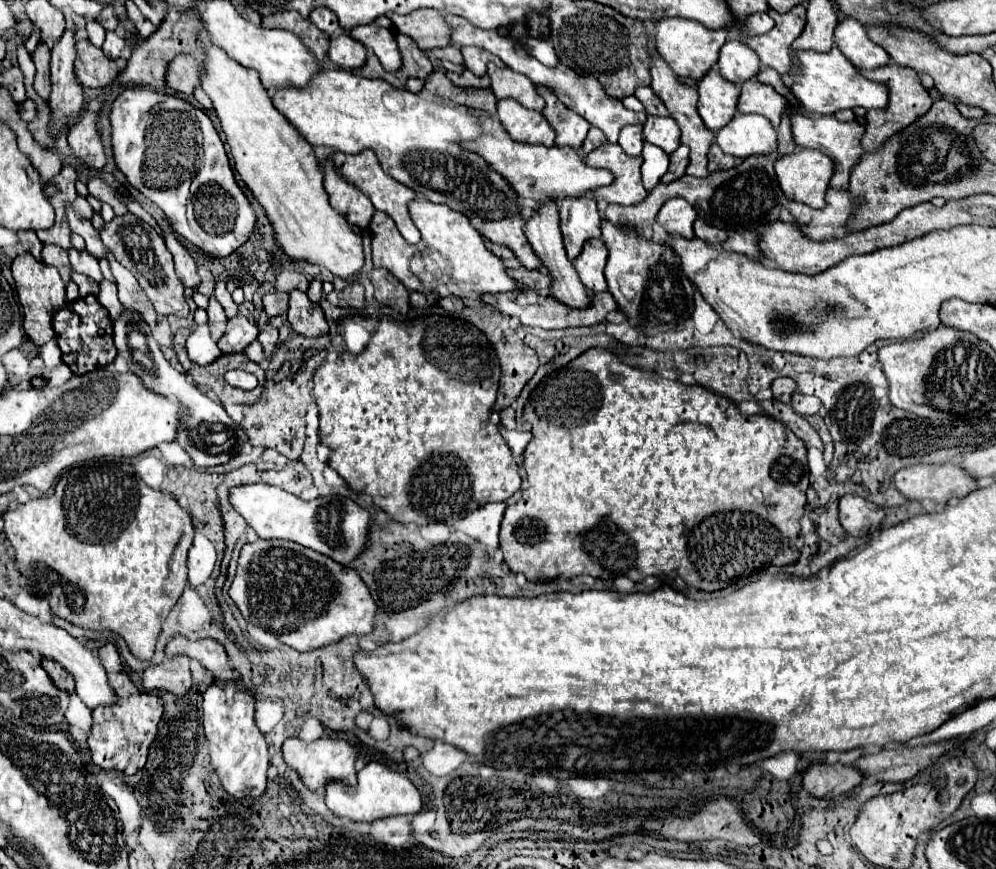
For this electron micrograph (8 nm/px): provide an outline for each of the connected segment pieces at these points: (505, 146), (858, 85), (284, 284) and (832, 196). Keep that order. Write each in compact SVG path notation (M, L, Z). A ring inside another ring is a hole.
M473 111L473 115L481 119L483 135L477 141L469 143L467 149L477 151L495 171L499 171L511 183L511 187L521 197L533 197L539 203L547 203L553 199L559 201L563 197L575 199L575 197L581 197L585 193L591 193L599 187L607 187L609 183L613 183L611 171L589 167L571 147L555 145L547 149L545 145L529 145L529 143L513 141L509 133L503 129L503 125L499 123L499 119L487 117L485 113L477 113L477 111Z
M833 45L829 53L793 51L793 57L797 59L797 63L795 69L789 73L791 85L787 87L803 103L807 113L831 115L839 109L853 109L853 107L879 109L887 105L887 87L859 75L859 71L847 61L847 57L841 53L837 45Z
M283 271L277 275L277 283L275 283L277 291L285 291L285 293L291 293L295 289L299 291L307 291L309 287L309 281L303 273L297 273L297 271Z
M829 187L825 199L827 199L825 209L811 209L797 201L789 203L789 211L795 217L801 231L815 241L837 239L839 235L843 235L855 211L851 191L847 189Z

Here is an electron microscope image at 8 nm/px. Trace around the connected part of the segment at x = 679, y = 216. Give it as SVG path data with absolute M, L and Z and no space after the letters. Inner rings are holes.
M681 197L669 199L657 215L657 223L663 225L669 235L681 235L685 239L693 237L695 219L697 219L695 209Z

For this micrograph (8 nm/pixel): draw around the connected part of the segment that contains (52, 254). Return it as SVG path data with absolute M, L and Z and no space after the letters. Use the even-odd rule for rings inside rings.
M43 245L43 263L47 265L53 265L59 269L63 281L69 281L69 275L71 275L71 263L69 263L69 257L67 257L67 251L61 249L61 247L53 247L53 245Z

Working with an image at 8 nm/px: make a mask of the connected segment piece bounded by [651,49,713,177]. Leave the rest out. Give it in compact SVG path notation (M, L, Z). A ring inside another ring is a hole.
M651 49L651 77L653 77L651 89L661 97L661 101L669 109L669 115L673 119L677 119L677 125L681 129L681 143L689 145L689 149L691 149L687 175L693 175L693 177L709 175L709 171L707 171L707 151L709 151L709 147L713 143L713 131L709 131L703 125L703 121L701 121L701 117L697 113L697 99L699 99L697 91L693 87L689 87L689 85L679 83L677 75L673 73L673 69L667 67L667 63L661 59L661 55L655 49Z

